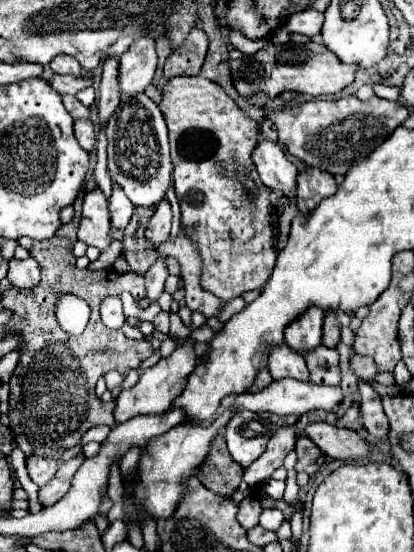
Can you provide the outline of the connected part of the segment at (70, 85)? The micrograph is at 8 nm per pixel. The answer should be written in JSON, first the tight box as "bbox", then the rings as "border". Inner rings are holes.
{"bbox":[49,75,91,97],"border":[[[53,75],[49,79],[49,85],[51,89],[55,89],[61,97],[65,95],[75,95],[79,89],[83,87],[89,87],[91,81],[85,79],[85,77],[71,77],[71,75]]]}

